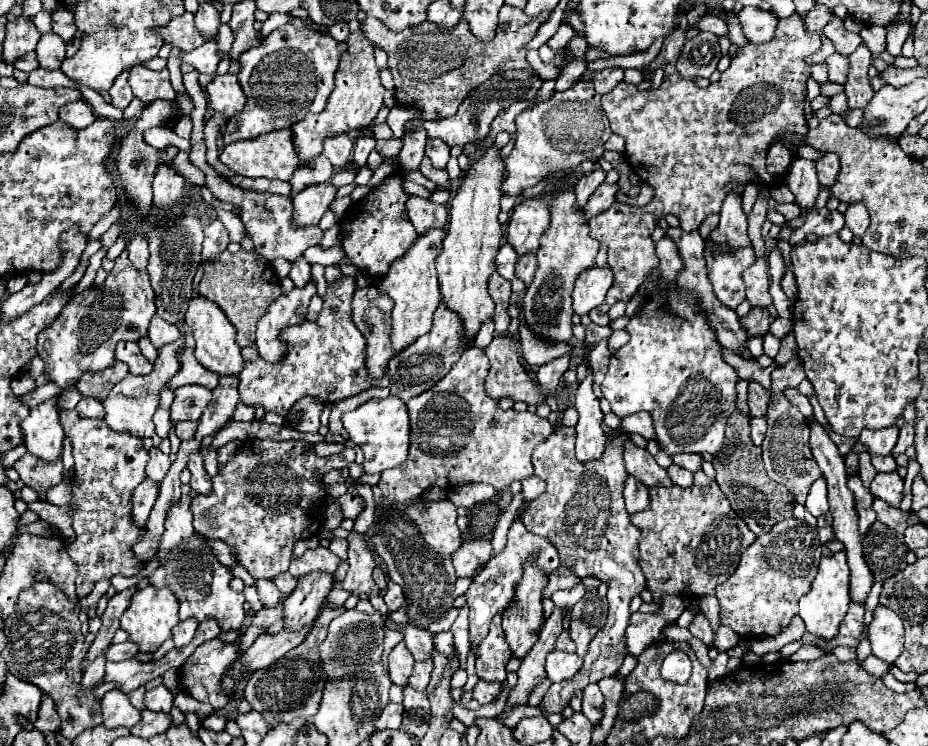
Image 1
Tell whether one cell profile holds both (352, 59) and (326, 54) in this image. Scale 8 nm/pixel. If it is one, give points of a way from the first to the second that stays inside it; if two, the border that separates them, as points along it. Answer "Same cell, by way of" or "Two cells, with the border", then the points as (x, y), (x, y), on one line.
Two cells, with the border (324, 110), (327, 100), (334, 90), (334, 77), (340, 64), (341, 56), (346, 52), (346, 43)

